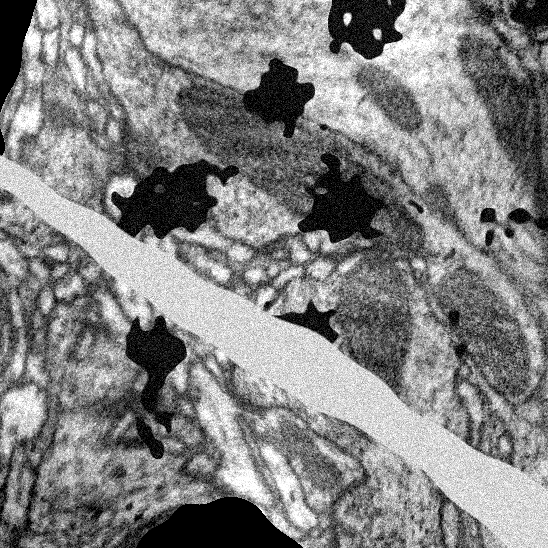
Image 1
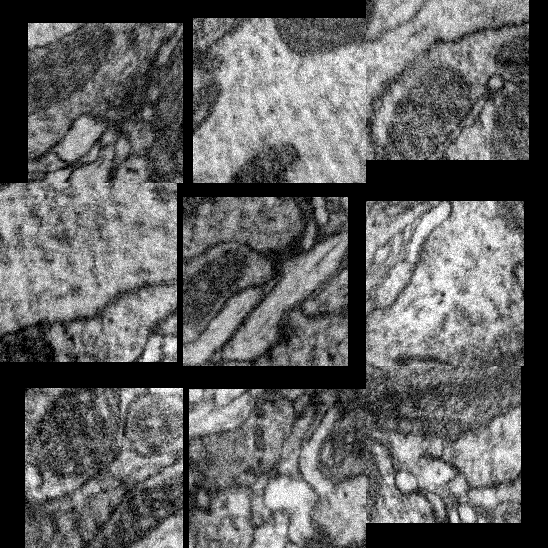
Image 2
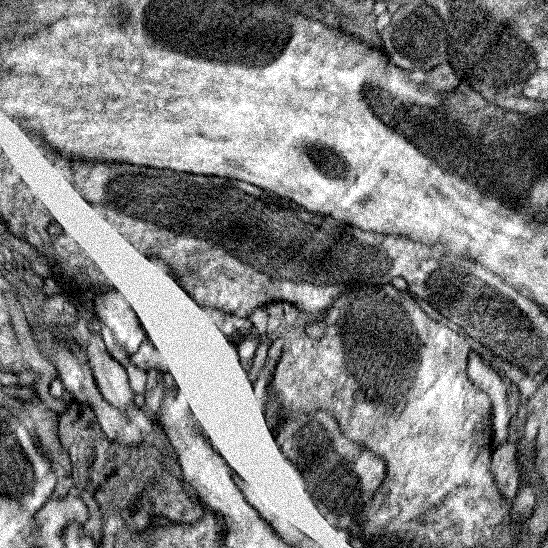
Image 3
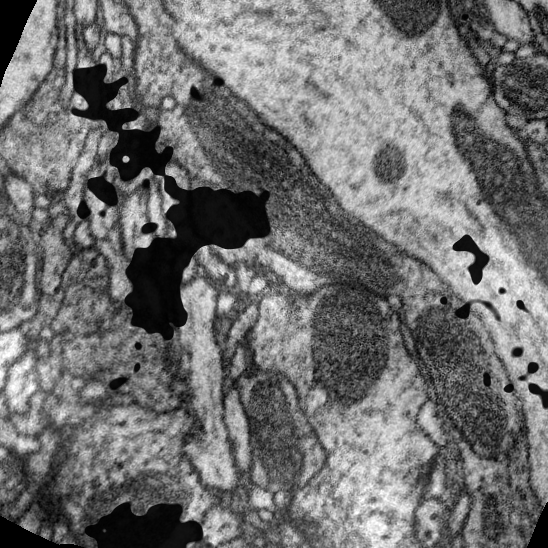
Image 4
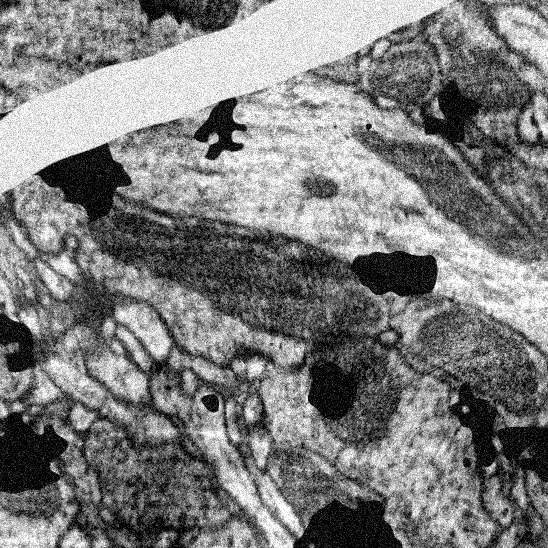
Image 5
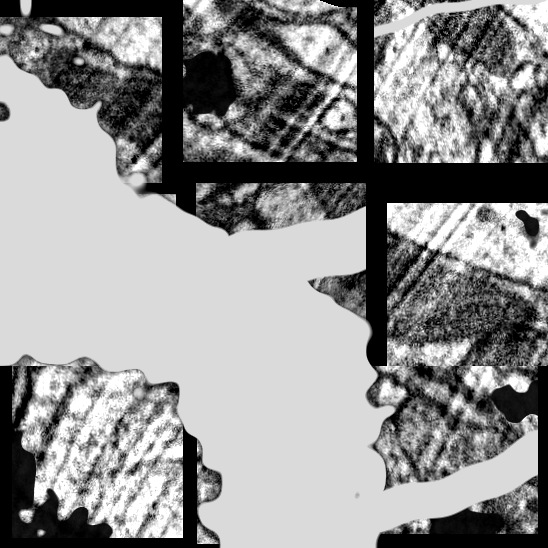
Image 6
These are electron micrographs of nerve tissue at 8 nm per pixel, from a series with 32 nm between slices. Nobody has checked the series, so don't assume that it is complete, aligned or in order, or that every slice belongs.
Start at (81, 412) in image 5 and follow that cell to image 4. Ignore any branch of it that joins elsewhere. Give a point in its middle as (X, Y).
(83, 238)

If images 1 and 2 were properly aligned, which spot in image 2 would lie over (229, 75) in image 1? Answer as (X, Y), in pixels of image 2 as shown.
(9, 317)

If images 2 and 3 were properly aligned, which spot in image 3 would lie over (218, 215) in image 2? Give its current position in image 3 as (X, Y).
(339, 386)

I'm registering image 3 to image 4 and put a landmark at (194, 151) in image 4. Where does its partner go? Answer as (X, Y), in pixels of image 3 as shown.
(153, 233)

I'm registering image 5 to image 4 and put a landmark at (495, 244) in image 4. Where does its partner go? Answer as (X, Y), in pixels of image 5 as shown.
(462, 244)

